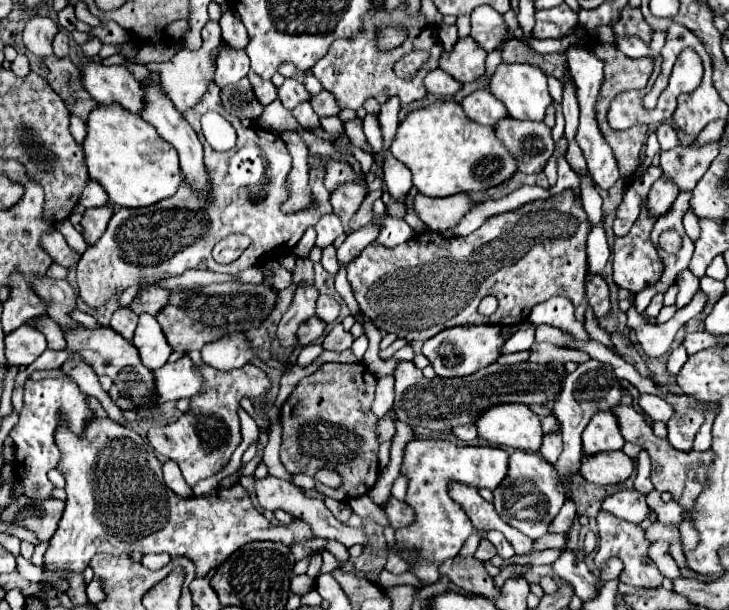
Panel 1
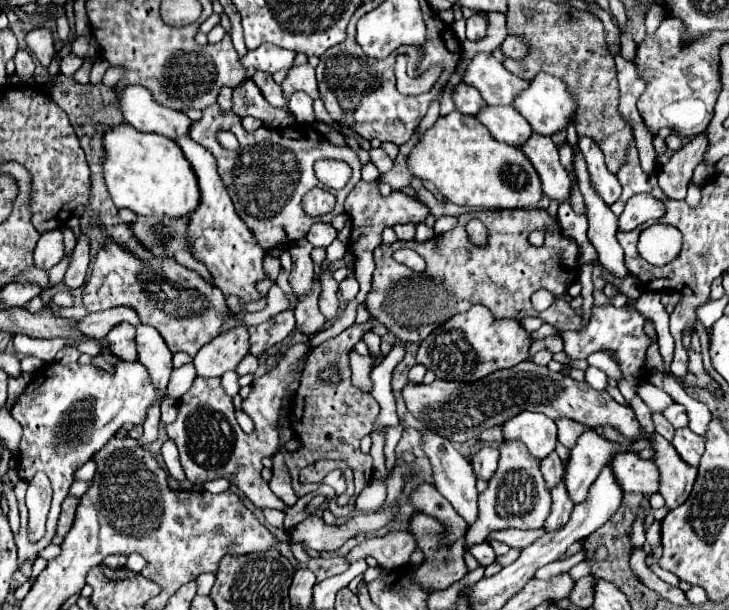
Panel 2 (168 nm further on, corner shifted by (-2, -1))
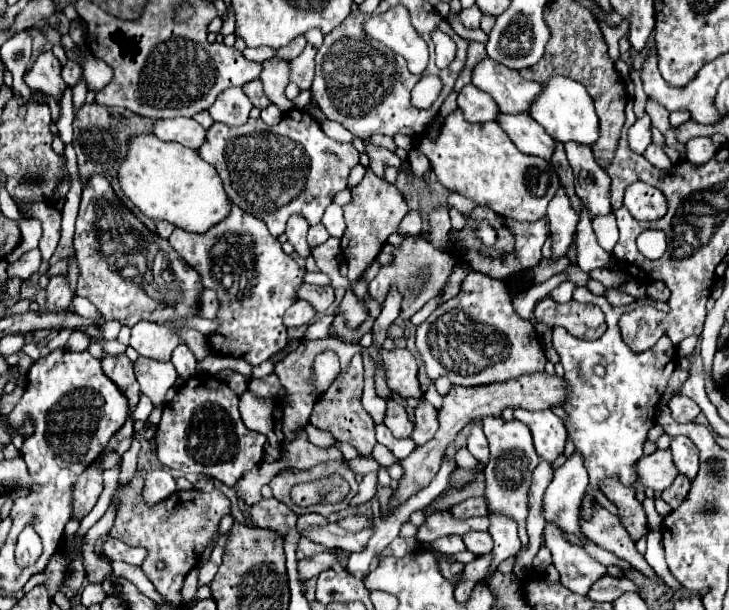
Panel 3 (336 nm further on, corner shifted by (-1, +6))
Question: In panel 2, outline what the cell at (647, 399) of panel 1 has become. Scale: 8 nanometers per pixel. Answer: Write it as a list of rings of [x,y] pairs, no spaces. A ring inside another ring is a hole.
[[[679,403],[669,405],[669,407],[663,411],[663,415],[667,417],[667,421],[669,421],[675,429],[679,429],[679,427],[687,427],[687,423],[689,423],[685,407],[683,407],[683,405],[679,405]]]

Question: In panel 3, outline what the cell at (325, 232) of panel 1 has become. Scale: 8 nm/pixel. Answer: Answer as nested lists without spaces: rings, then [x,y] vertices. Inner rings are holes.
[[[324,224],[312,226],[312,228],[308,230],[308,244],[310,244],[310,248],[324,244],[328,238],[330,238],[330,234],[328,234],[328,230],[326,230]]]

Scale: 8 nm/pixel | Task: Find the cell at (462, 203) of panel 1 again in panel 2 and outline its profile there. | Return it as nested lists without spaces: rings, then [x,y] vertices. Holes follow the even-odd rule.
[[[359,181],[359,185],[355,185],[355,189],[349,193],[347,201],[345,201],[345,211],[351,213],[351,221],[353,221],[353,229],[351,229],[351,239],[349,239],[349,251],[355,259],[353,263],[353,271],[355,271],[355,279],[359,281],[361,289],[359,289],[359,295],[347,303],[345,307],[345,313],[341,317],[337,317],[333,321],[333,325],[329,325],[327,329],[321,329],[315,337],[311,337],[311,347],[317,347],[319,343],[339,335],[341,331],[345,331],[353,321],[355,321],[355,307],[359,303],[363,303],[367,299],[367,293],[371,289],[371,275],[373,275],[373,269],[375,269],[375,261],[373,261],[373,251],[377,245],[381,245],[381,233],[385,227],[395,227],[395,225],[401,225],[401,223],[423,223],[425,217],[429,215],[429,207],[401,191],[393,191],[389,197],[383,197],[381,191],[379,191],[379,183],[373,181],[373,183],[365,183],[365,181]]]

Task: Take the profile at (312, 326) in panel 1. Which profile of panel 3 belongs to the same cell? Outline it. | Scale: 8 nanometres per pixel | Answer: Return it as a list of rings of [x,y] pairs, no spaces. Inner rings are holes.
[[[296,300],[284,314],[284,324],[286,326],[302,326],[310,324],[316,320],[316,310],[306,302],[306,300]]]

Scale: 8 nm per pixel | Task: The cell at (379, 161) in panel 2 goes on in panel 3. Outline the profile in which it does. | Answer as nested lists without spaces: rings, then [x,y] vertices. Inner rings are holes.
[[[368,144],[368,146],[366,146],[366,154],[368,154],[368,158],[370,158],[370,170],[372,170],[376,176],[380,176],[380,178],[382,178],[386,166],[400,168],[400,164],[402,164],[402,160],[400,160],[392,150],[382,148],[382,146],[372,146],[372,144]]]

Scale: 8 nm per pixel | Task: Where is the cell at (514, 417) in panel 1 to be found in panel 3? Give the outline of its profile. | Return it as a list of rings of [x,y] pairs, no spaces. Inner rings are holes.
[[[514,410],[514,418],[520,422],[526,422],[530,426],[534,448],[542,460],[554,462],[562,452],[566,444],[566,428],[562,420],[552,410]]]

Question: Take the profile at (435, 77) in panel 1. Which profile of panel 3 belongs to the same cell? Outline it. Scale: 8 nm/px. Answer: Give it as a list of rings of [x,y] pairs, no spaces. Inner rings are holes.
[[[468,84],[458,92],[458,108],[468,122],[490,122],[498,116],[498,106],[490,94]]]

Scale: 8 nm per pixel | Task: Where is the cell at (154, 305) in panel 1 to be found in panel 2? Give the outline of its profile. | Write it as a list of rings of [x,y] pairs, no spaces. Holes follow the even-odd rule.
[[[107,309],[99,313],[89,313],[87,317],[79,319],[75,323],[75,329],[81,333],[87,333],[87,337],[103,339],[119,323],[129,323],[137,327],[141,321],[139,317],[135,317],[135,313],[131,313],[131,309]]]

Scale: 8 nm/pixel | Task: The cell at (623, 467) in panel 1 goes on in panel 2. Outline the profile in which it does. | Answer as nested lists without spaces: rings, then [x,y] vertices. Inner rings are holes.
[[[619,453],[615,461],[615,477],[623,491],[653,495],[659,491],[659,469],[655,461],[645,461],[637,453]]]

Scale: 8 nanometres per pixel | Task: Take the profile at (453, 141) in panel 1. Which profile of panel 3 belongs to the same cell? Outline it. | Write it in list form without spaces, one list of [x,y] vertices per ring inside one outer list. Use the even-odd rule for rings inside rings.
[[[456,110],[446,116],[436,140],[422,136],[416,146],[432,164],[438,182],[450,190],[486,206],[506,218],[534,222],[544,218],[558,184],[558,174],[550,162],[522,154],[496,122],[470,124]]]

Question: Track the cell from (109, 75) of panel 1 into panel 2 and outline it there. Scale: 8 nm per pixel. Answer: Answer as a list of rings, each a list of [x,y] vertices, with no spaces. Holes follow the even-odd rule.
[[[131,85],[117,97],[123,117],[141,133],[157,133],[169,139],[189,135],[191,119],[185,113],[175,113],[163,105],[155,105],[151,95],[141,85]]]

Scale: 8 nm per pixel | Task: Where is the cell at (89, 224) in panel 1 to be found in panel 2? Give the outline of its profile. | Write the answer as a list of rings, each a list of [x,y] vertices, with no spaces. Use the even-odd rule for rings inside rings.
[[[81,237],[77,241],[77,247],[73,251],[73,257],[69,261],[69,267],[67,267],[67,273],[65,273],[65,279],[63,283],[69,287],[69,289],[77,289],[85,283],[85,273],[87,273],[87,265],[89,265],[89,243],[87,243],[87,237]]]

